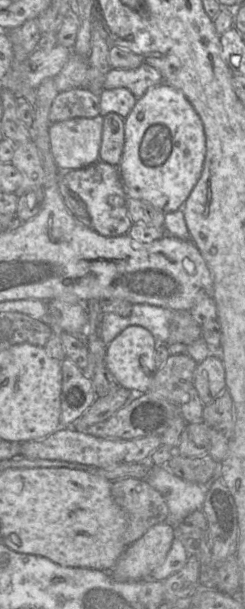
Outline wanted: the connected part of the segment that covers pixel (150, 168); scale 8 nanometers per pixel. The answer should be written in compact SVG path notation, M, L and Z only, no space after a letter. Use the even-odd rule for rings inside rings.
M162 83L160 85L149 88L143 96L137 98L135 106L125 118L125 142L122 153L122 158L119 164L120 178L125 188L127 197L132 197L135 199L142 200L151 204L154 208L158 209L163 213L174 212L177 210L182 210L187 198L189 197L191 191L199 180L204 161L206 156L206 136L204 133L204 126L199 115L188 101L188 99L173 86Z

